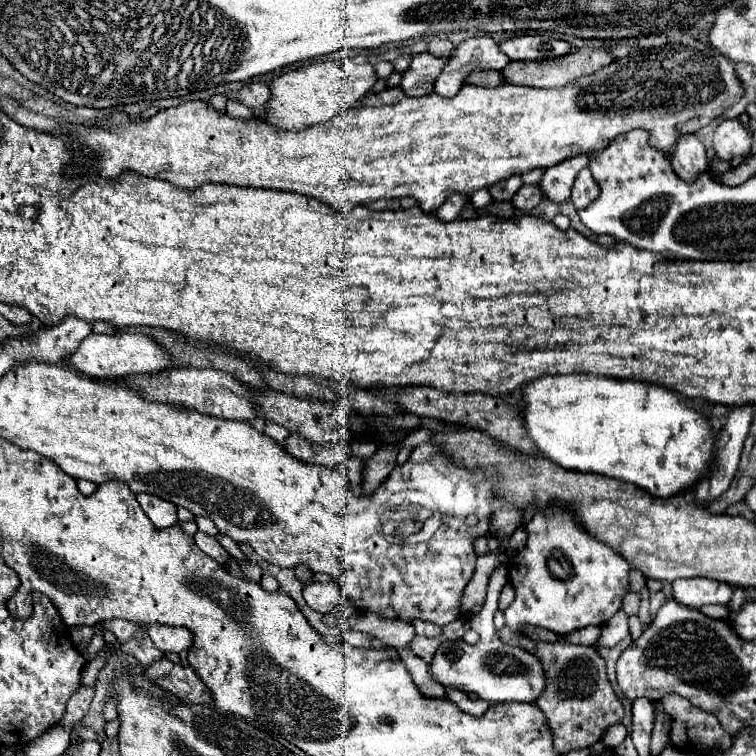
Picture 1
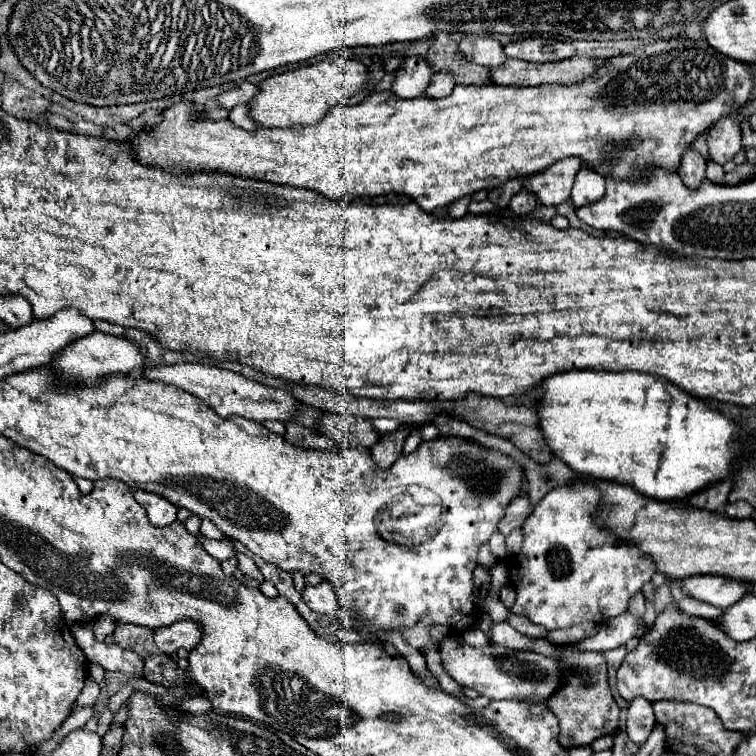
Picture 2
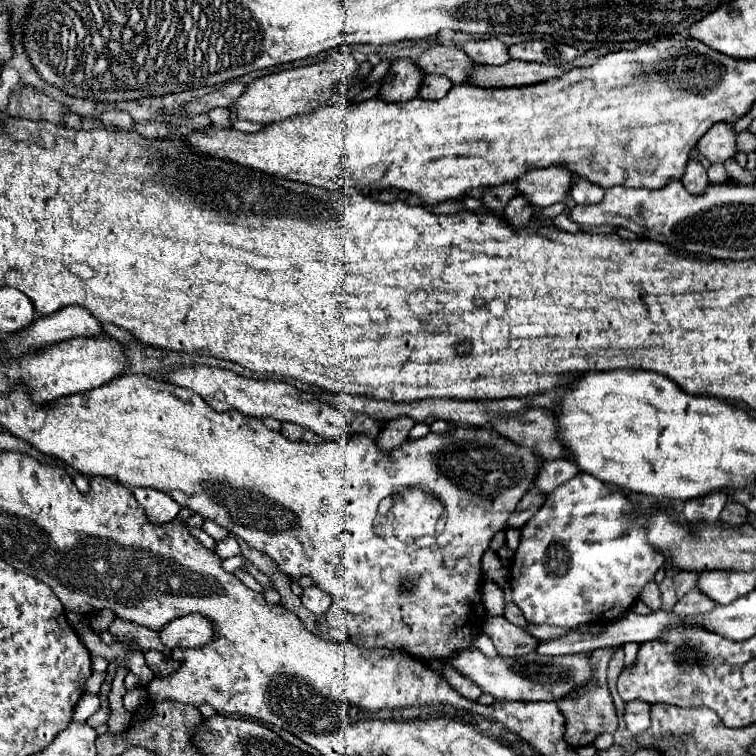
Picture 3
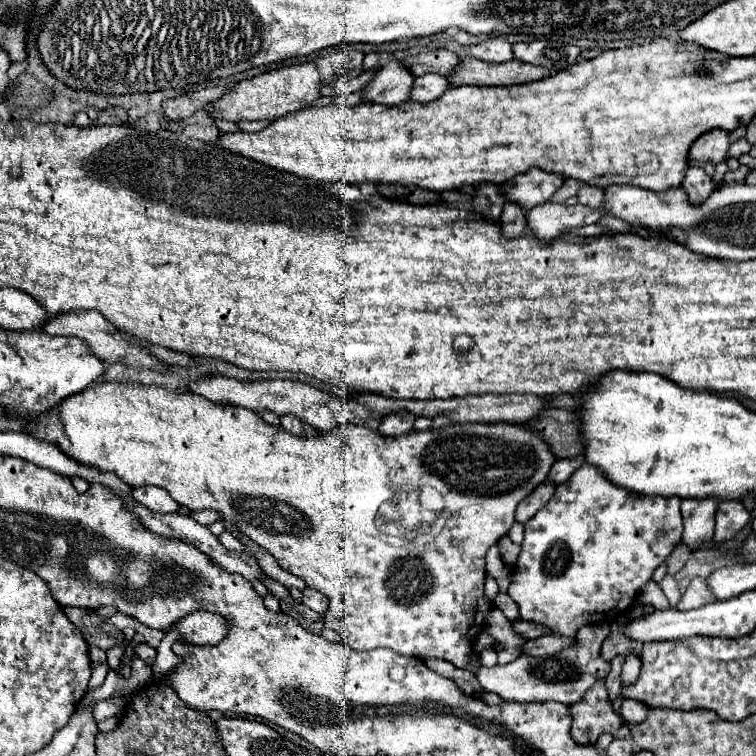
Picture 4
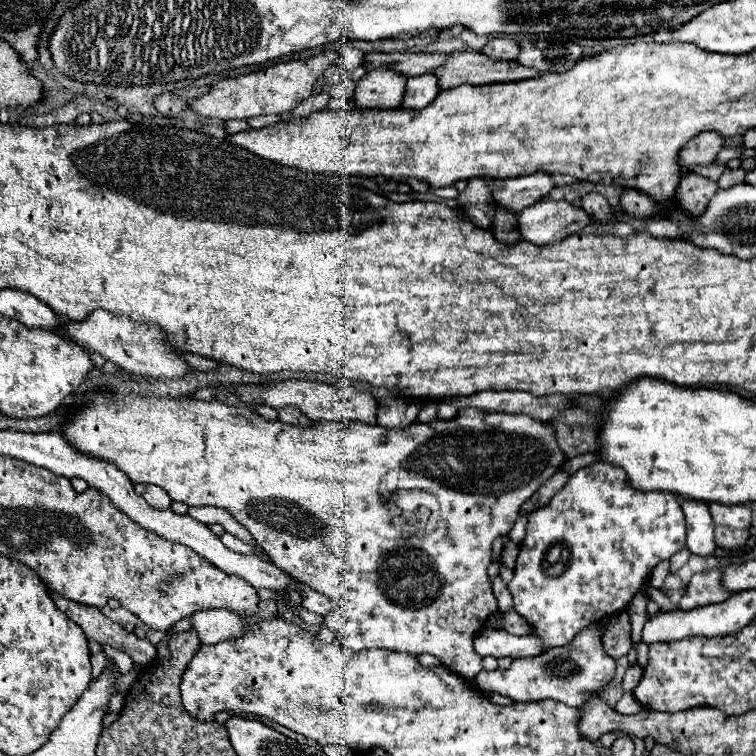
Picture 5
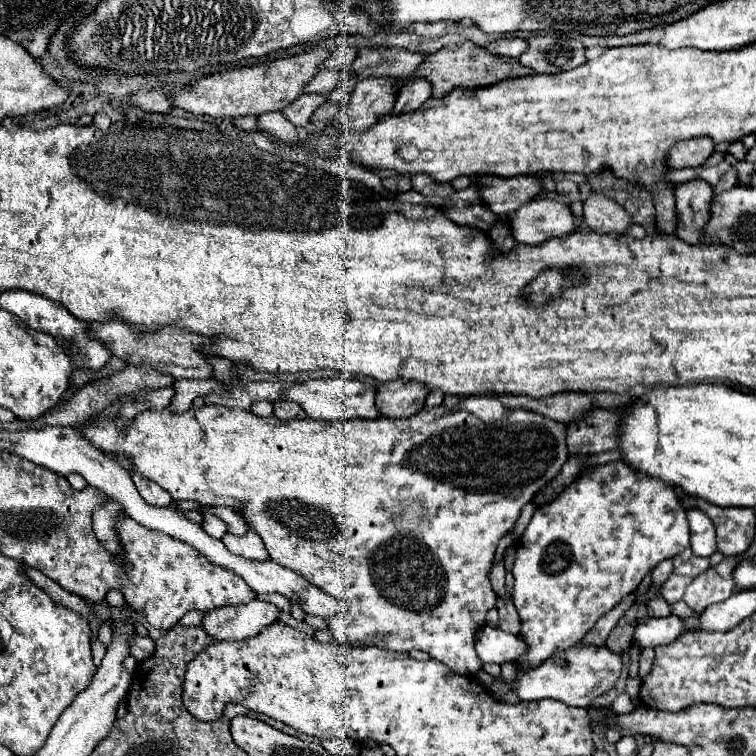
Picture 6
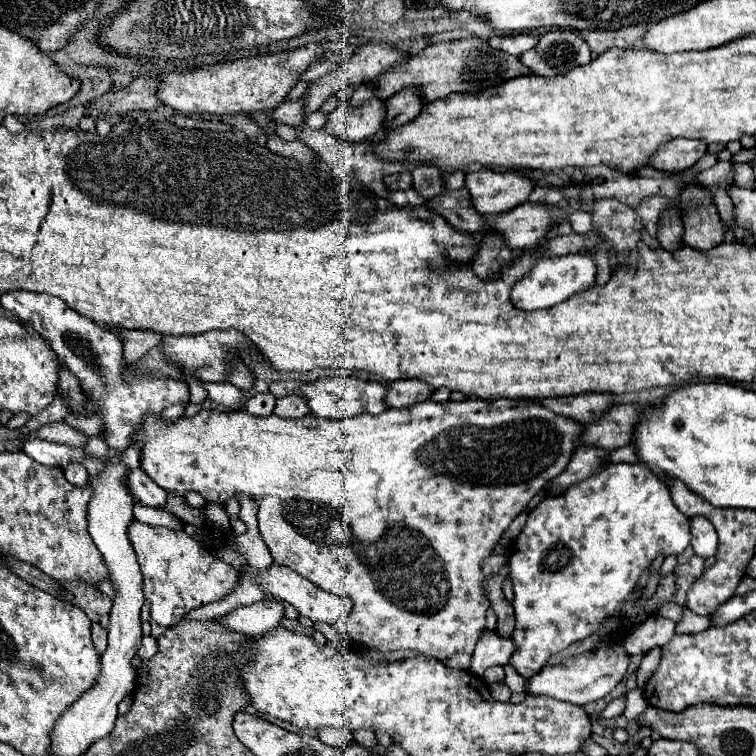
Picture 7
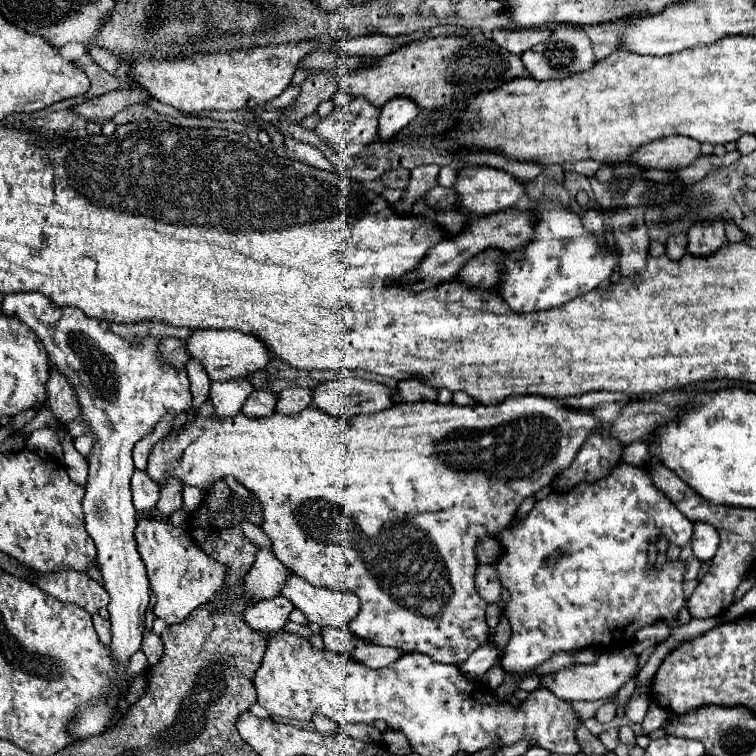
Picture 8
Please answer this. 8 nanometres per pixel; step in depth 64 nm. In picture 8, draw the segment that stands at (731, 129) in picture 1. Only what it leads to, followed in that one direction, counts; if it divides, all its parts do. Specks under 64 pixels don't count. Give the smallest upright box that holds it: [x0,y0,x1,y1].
[632,136,700,172]

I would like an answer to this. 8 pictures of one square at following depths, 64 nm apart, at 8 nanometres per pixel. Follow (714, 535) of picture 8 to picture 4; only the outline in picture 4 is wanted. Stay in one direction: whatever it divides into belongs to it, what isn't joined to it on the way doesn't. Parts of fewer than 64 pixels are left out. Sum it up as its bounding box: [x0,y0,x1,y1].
[682,498,718,548]

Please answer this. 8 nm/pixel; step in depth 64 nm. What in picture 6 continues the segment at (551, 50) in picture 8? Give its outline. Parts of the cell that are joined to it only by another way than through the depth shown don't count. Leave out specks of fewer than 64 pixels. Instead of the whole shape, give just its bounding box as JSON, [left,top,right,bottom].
[518,36,584,74]

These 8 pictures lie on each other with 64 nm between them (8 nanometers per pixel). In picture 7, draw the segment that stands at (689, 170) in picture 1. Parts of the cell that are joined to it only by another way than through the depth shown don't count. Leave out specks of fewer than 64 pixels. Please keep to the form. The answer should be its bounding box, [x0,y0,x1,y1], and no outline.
[680,184,724,250]

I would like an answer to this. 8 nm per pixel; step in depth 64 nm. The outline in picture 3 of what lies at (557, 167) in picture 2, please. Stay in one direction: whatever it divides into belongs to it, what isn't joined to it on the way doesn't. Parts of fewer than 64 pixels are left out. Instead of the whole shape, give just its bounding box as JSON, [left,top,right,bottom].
[516,164,572,208]

